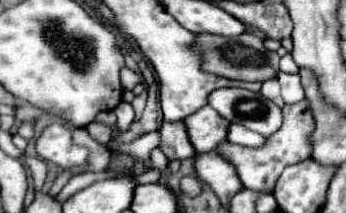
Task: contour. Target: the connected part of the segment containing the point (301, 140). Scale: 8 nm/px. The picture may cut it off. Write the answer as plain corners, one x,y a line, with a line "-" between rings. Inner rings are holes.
300,100
298,104
284,106
282,128
276,134
272,134
262,148
246,148
246,146
236,146
236,144
224,142
216,150
218,150
218,154
228,158
236,166
238,176
246,188
256,190
256,192
272,192
278,176
282,174
282,170
286,166
298,164
312,156
312,132
314,132
314,116
310,112
308,100

